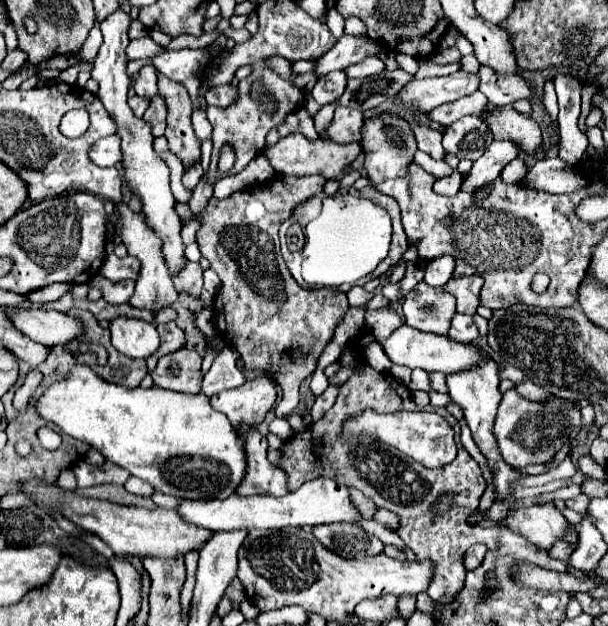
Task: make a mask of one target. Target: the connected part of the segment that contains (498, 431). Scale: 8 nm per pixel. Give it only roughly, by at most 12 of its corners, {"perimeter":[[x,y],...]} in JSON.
{"perimeter":[[502,394],[492,432],[514,468],[544,464],[578,438],[580,410]]}

